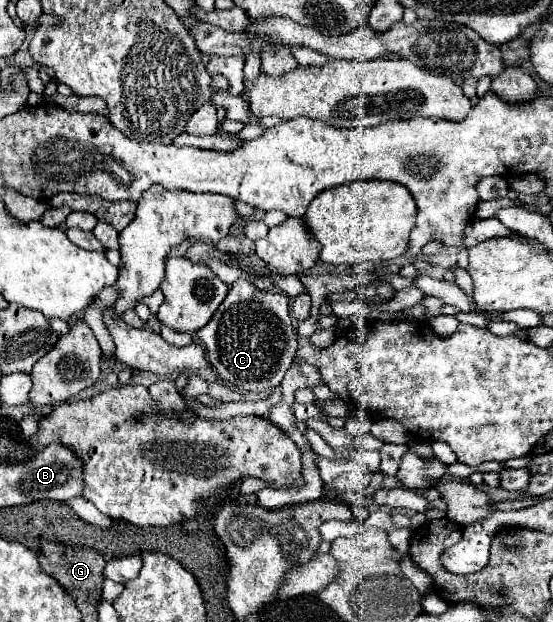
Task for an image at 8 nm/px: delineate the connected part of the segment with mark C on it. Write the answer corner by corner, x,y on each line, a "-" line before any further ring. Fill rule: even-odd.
243,279
231,285
213,319
201,327
197,335
205,345
209,363
225,383
257,393
267,393
279,387
297,351
295,329
289,315
289,297
279,291
259,291

